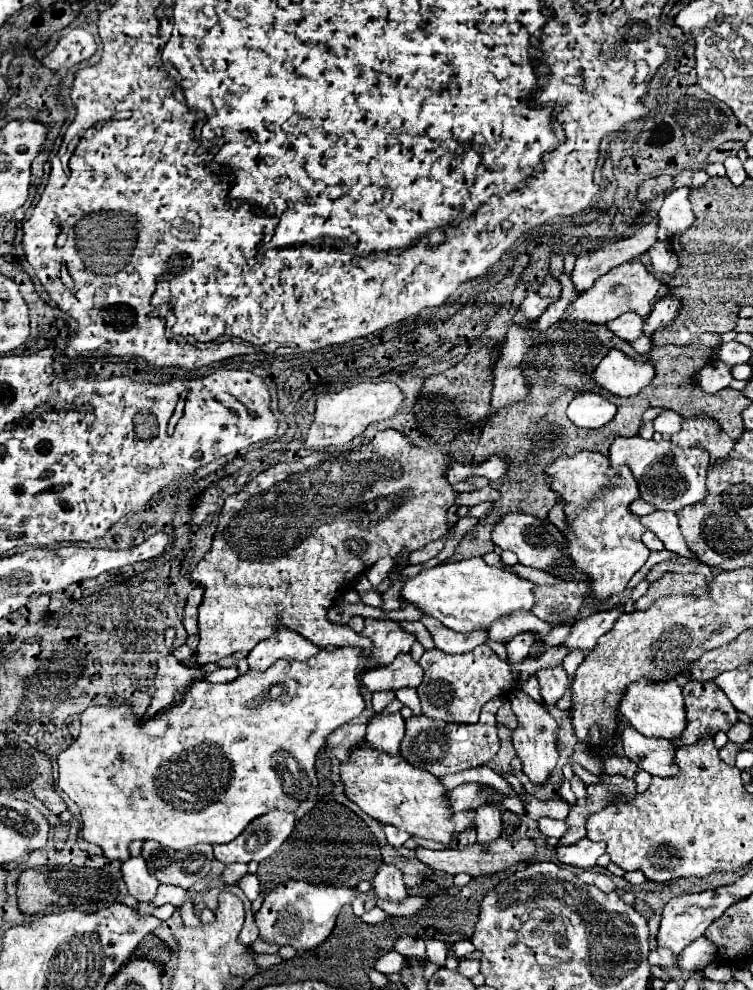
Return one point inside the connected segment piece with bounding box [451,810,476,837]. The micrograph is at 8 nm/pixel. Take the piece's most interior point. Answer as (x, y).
(462, 820)

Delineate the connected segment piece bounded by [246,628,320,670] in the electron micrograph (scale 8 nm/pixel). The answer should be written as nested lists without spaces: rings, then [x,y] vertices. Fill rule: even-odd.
[[[280,628],[276,634],[278,636],[260,642],[248,654],[246,660],[250,670],[266,670],[276,660],[308,660],[320,650],[312,642],[304,640],[300,634],[288,632],[286,628]]]

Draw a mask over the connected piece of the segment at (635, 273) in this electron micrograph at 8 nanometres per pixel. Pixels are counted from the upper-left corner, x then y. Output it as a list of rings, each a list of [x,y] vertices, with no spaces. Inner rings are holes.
[[[628,262],[622,264],[620,268],[614,268],[600,280],[596,280],[594,288],[590,288],[588,292],[582,292],[572,302],[572,314],[566,322],[586,320],[594,324],[606,324],[624,312],[636,312],[646,320],[652,312],[652,304],[656,302],[656,292],[658,292],[658,280],[652,274],[648,274],[640,262]]]

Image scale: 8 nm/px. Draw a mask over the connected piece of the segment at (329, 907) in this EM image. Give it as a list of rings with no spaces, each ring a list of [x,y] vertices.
[[[288,880],[280,886],[276,886],[272,892],[266,894],[264,904],[260,912],[256,914],[256,924],[260,930],[262,940],[272,944],[290,944],[296,950],[310,950],[322,944],[332,928],[334,918],[338,916],[340,908],[358,894],[356,888],[344,888],[344,886],[316,886],[310,882],[300,880]]]

